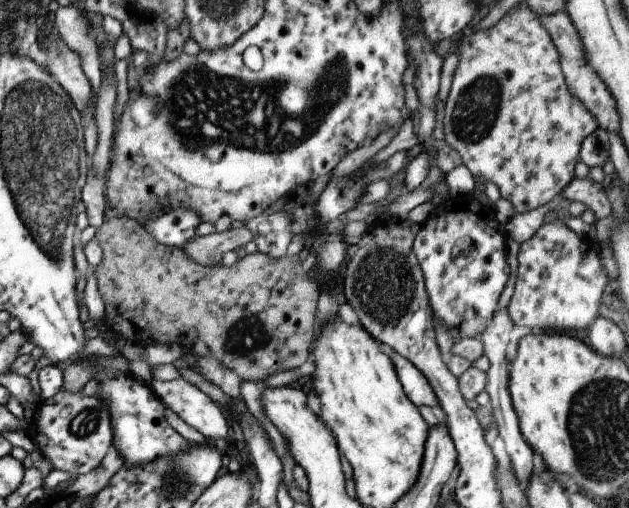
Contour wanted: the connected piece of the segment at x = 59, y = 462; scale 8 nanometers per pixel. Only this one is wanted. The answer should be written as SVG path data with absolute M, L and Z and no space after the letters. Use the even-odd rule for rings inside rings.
M61 390L54 398L48 401L39 401L34 421L38 425L39 434L36 438L36 444L40 454L50 460L53 470L70 473L73 479L98 468L113 445L113 430L109 410L106 403L102 402L97 395L86 397L82 391L69 393Z

